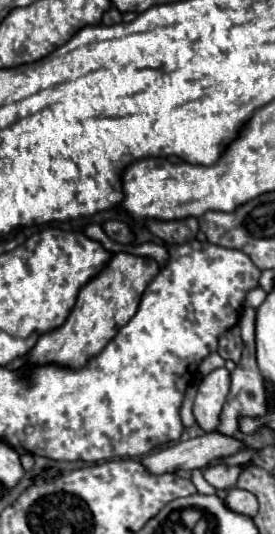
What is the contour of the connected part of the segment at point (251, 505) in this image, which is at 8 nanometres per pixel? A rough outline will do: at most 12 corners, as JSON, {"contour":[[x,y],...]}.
{"contour":[[239,487],[229,491],[227,505],[253,517],[259,509],[255,495]]}

